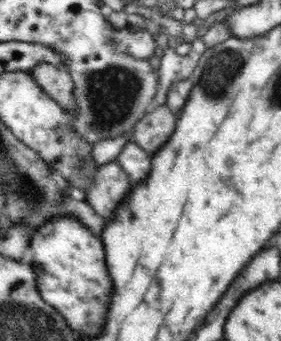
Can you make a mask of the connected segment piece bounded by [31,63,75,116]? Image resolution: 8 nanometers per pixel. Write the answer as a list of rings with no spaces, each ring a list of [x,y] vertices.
[[[40,63],[32,67],[31,74],[46,94],[50,95],[70,116],[75,115],[73,82],[66,68]]]

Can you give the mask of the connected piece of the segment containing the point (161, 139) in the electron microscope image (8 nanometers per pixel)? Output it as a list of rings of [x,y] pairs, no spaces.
[[[168,105],[152,106],[134,125],[132,140],[147,153],[154,154],[171,137],[176,119]]]

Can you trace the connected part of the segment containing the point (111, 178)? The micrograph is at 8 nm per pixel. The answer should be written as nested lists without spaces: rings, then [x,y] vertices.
[[[117,162],[99,165],[93,177],[93,185],[87,190],[85,200],[100,216],[112,218],[118,205],[125,202],[131,179]]]

